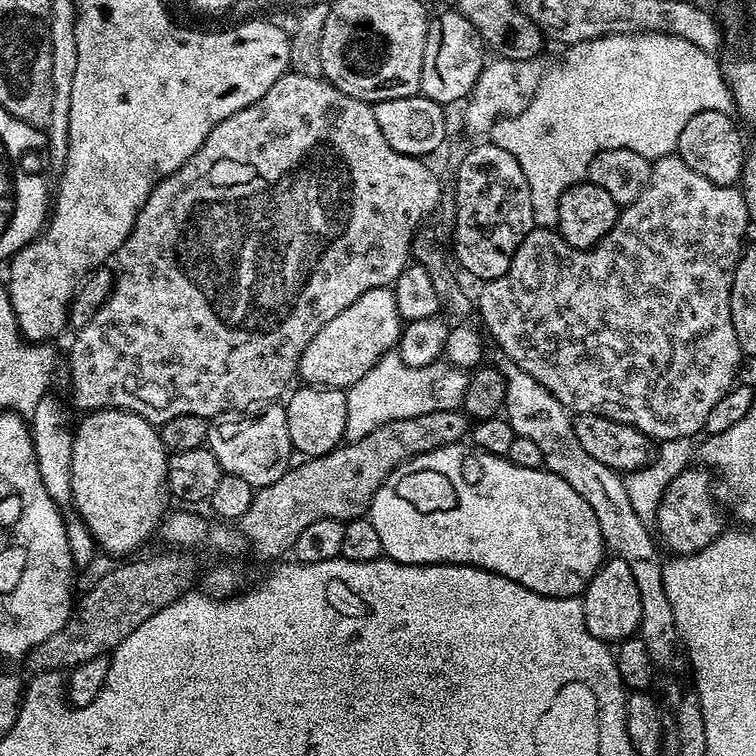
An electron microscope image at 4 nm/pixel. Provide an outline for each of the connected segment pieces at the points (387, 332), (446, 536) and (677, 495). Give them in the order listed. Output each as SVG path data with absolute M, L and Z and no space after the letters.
M391 287L370 289L362 298L346 306L338 318L330 318L330 322L310 338L310 346L306 346L300 359L299 379L317 388L351 388L397 347L401 327L398 302L394 302Z
M452 444L449 448L439 448L421 456L415 456L414 459L407 460L405 464L398 465L388 475L383 486L377 490L376 497L372 499L370 519L374 530L378 530L378 539L384 547L384 556L389 560L397 560L400 564L469 564L471 568L481 568L510 578L526 586L526 590L534 590L543 596L579 597L584 587L594 578L600 565L606 560L606 547L598 520L589 503L568 482L564 482L562 478L544 468L526 470L522 466L514 466L505 457L491 456L460 444Z
M689 466L683 472L679 472L665 488L664 497L661 498L656 511L654 528L656 532L660 531L660 534L658 533L659 543L661 545L664 543L669 548L669 553L678 556L690 556L702 550L726 528L724 525L725 513L718 503L713 477L703 467L700 468Z

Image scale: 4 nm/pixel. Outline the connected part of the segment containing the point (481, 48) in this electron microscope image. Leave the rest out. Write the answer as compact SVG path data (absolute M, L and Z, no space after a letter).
M455 10L433 15L428 22L426 50L422 54L420 92L433 98L467 98L486 63L486 45L468 19Z

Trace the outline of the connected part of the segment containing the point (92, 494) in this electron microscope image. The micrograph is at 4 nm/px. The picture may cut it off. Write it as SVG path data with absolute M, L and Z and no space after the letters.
M103 408L101 412L90 412L83 417L80 425L75 425L73 438L73 478L71 503L89 534L102 553L109 552L116 558L128 558L136 552L152 535L157 535L166 515L164 503L169 503L168 457L160 433L148 421L135 412L122 412L119 408Z

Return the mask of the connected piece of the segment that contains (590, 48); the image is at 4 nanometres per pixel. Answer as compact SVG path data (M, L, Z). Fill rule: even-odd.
M641 30L639 32L613 32L606 36L598 36L594 40L587 40L581 44L571 45L567 49L561 64L556 64L552 69L545 71L540 77L540 85L536 87L535 94L530 98L526 110L522 110L516 116L501 118L496 121L490 133L491 143L497 144L502 150L514 154L518 166L522 166L522 174L526 174L526 182L530 186L530 202L534 210L534 221L542 228L556 228L558 222L558 198L567 188L574 184L581 183L587 177L588 164L598 154L607 148L629 148L638 154L645 156L649 162L655 162L664 156L675 153L678 146L678 138L682 138L682 129L686 127L686 122L694 118L694 114L714 110L715 112L733 111L732 91L728 89L728 81L724 79L724 68L715 59L713 53L702 50L694 42L686 38L663 30Z

